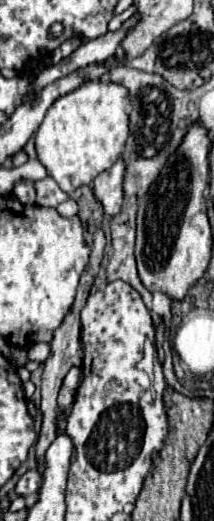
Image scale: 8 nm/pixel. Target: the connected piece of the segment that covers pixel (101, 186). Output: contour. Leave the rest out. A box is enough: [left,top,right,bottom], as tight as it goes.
[91,157,125,217]

